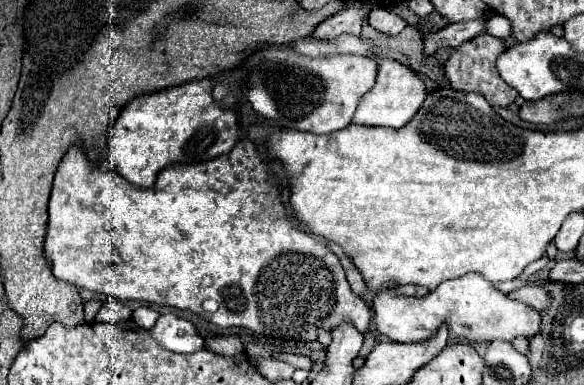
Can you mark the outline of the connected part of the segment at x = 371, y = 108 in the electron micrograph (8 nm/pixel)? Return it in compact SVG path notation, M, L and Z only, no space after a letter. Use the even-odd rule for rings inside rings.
M383 58L383 60L379 60L379 72L377 72L377 80L375 80L373 90L367 92L359 100L353 124L403 128L417 114L417 110L421 108L425 96L427 96L425 84L415 76L415 72L411 68L399 64L397 60Z

